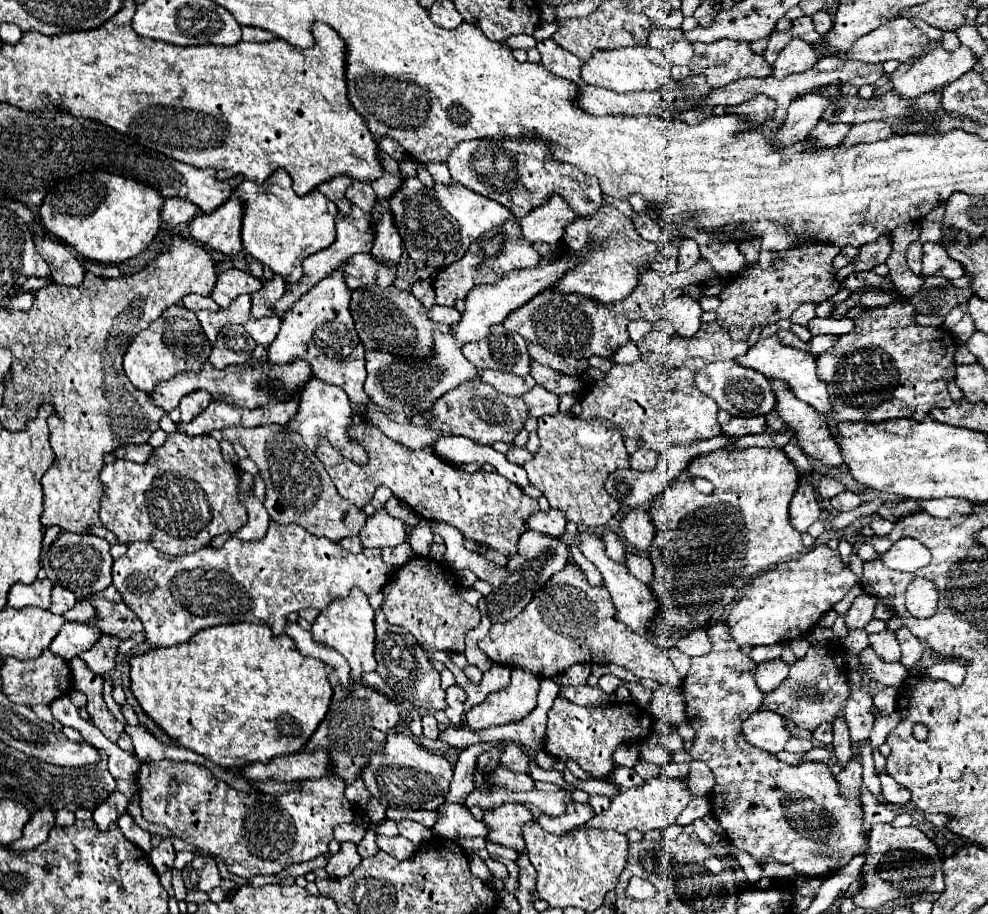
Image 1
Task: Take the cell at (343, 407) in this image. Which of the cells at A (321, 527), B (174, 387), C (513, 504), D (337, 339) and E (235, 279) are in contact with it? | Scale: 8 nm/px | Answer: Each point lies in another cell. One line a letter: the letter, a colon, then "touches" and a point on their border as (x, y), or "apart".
A: touches (302, 438)
B: touches (304, 388)
C: touches (343, 454)
D: touches (338, 387)
E: apart

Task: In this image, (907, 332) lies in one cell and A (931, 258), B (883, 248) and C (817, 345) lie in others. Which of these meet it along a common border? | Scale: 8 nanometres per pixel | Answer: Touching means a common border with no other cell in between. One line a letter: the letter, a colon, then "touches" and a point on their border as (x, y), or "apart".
A: apart
B: apart
C: touches (828, 348)

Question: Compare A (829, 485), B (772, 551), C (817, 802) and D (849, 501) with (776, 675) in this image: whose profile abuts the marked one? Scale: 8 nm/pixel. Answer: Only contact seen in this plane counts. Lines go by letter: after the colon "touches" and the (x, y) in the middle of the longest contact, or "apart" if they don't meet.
A: apart
B: apart
C: touches (756, 682)
D: apart

